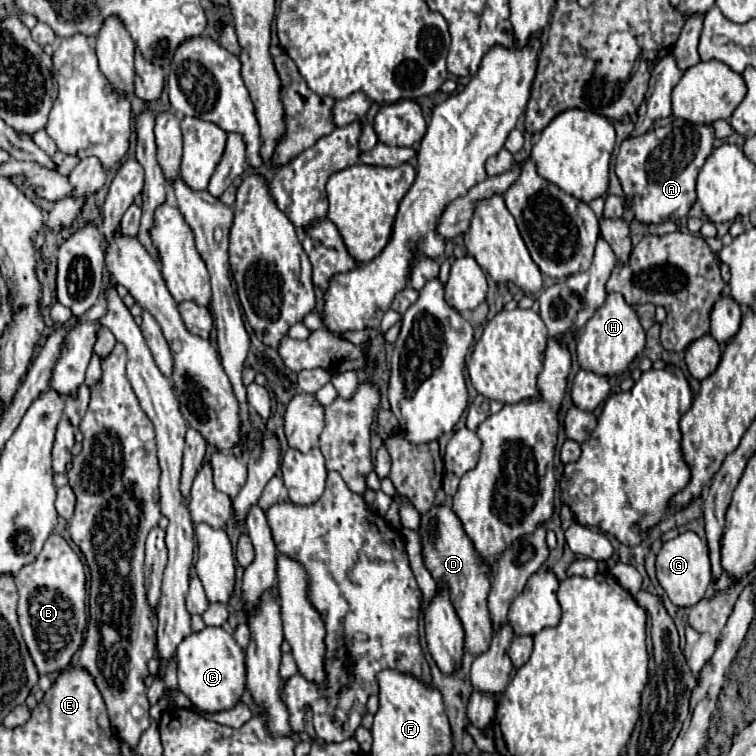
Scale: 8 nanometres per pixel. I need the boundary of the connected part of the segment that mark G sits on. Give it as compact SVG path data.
M686 531L682 535L678 535L676 539L666 541L656 559L656 575L674 605L678 605L678 607L696 605L704 597L704 593L712 581L706 543L692 531Z

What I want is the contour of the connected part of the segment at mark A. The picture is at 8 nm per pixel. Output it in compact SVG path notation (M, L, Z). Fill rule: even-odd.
M682 119L638 137L626 137L616 157L616 175L634 217L646 225L686 217L696 201L698 171L712 153L714 139L712 125L694 125Z

